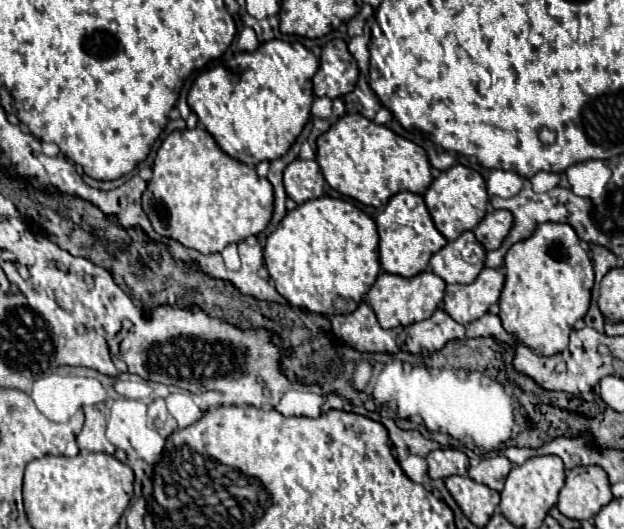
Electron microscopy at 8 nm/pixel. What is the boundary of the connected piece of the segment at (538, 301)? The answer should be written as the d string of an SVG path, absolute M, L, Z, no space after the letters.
M540 223L536 231L518 243L514 243L506 257L506 283L500 295L500 319L506 331L514 333L518 341L528 347L542 347L544 355L556 355L568 347L568 335L578 319L582 319L590 305L590 291L594 285L592 261L582 247L578 235L568 223Z

